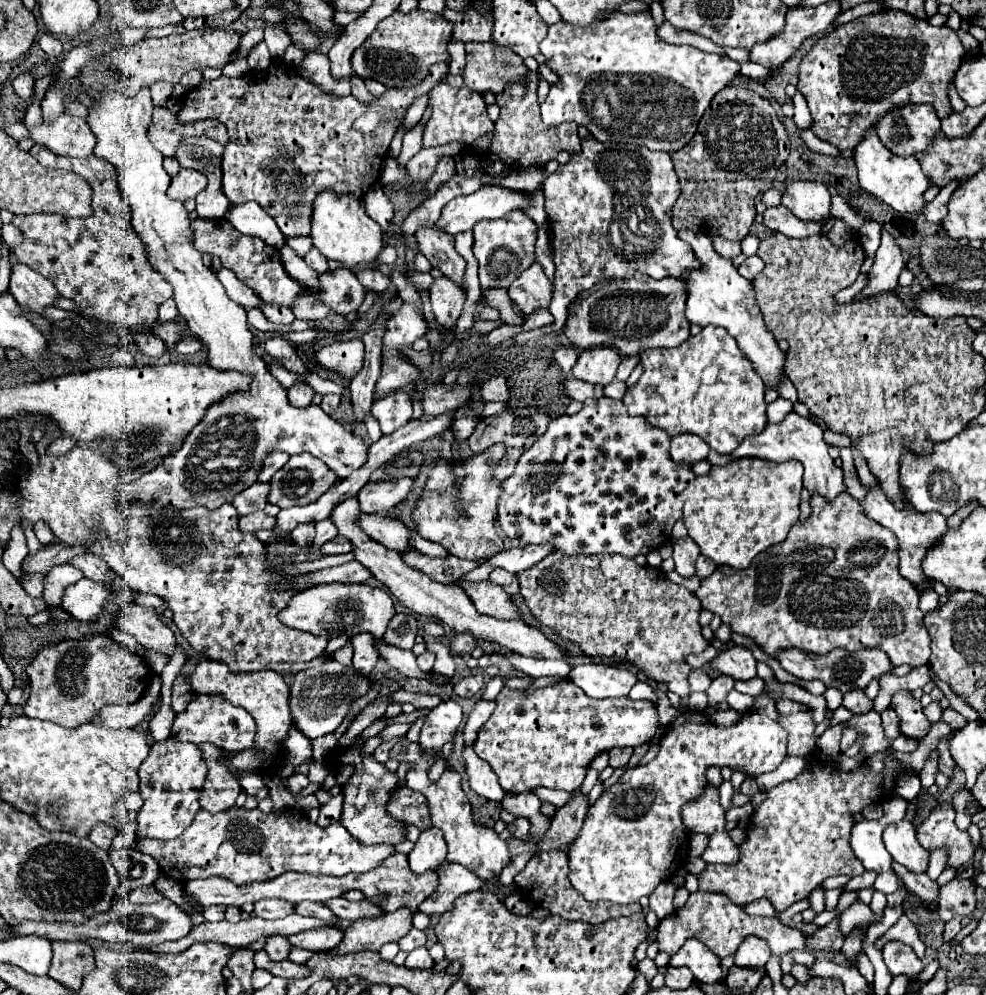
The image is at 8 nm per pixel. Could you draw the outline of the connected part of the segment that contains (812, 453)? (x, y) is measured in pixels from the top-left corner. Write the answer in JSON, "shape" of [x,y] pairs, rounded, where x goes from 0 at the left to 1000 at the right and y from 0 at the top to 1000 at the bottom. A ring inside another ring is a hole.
{"shape":[[[801,414],[791,426],[779,426],[773,436],[757,440],[742,458],[730,458],[728,454],[718,456],[720,466],[736,466],[744,460],[773,460],[773,462],[783,462],[783,464],[799,464],[799,462],[809,462],[815,468],[815,490],[822,496],[832,496],[838,503],[846,503],[854,494],[858,494],[854,470],[846,466],[846,462],[840,456],[840,446],[836,444],[836,434],[830,426],[824,426],[822,422],[809,418],[807,414]]]}

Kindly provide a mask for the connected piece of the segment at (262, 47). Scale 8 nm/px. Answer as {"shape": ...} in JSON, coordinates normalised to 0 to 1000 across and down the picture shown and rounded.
{"shape":[[[268,41],[256,48],[251,62],[255,70],[269,70],[275,64],[276,57]]]}

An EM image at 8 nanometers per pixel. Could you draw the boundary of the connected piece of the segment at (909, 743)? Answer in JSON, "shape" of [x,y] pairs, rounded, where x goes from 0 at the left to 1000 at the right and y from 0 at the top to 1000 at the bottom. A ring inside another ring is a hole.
{"shape":[[[911,740],[911,742],[905,746],[905,752],[907,752],[907,754],[913,754],[913,756],[927,756],[927,754],[931,752],[931,744],[921,742],[921,740]]]}

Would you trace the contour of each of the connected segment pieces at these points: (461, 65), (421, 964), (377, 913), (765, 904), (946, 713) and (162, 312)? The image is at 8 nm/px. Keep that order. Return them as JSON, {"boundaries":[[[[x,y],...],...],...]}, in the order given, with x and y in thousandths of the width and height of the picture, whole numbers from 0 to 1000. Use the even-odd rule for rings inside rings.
{"boundaries":[[[[457,41],[453,50],[457,55],[454,74],[469,75],[473,64],[472,43],[469,41]]],[[[428,951],[428,953],[422,953],[414,959],[412,963],[412,973],[436,973],[438,971],[438,963],[434,959],[434,955]]],[[[337,903],[331,907],[331,911],[343,919],[347,925],[367,925],[367,923],[385,923],[389,917],[383,911],[377,911],[377,907],[367,905],[367,907],[355,907],[351,903]]],[[[773,903],[773,905],[767,905],[767,907],[761,907],[761,909],[757,909],[757,911],[753,911],[755,913],[755,917],[757,919],[761,919],[761,921],[779,921],[779,923],[785,923],[787,921],[787,917],[785,917],[785,913],[781,911],[781,905],[777,903]]],[[[965,711],[955,714],[954,723],[963,729],[965,737],[969,734],[975,733],[981,727],[978,721]]],[[[170,299],[170,302],[162,308],[162,312],[160,312],[160,322],[162,322],[162,324],[172,324],[172,322],[176,322],[178,318],[181,318],[178,306],[176,306],[174,299]]]]}

